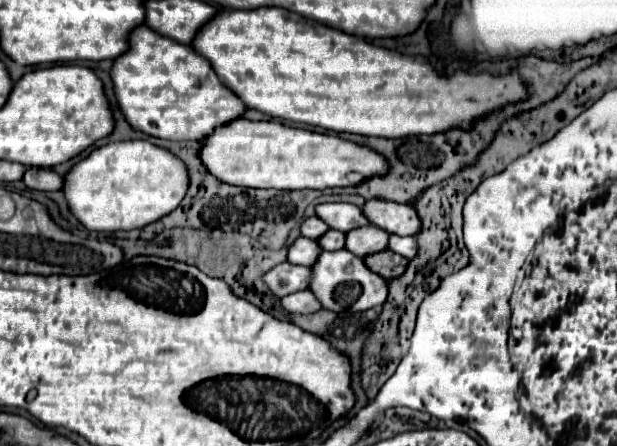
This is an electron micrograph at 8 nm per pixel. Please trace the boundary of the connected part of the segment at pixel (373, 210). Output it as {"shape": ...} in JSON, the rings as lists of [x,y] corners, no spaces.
{"shape":[[[372,199],[362,207],[368,221],[394,235],[418,235],[422,229],[420,217],[412,205],[384,203],[382,199]]]}

